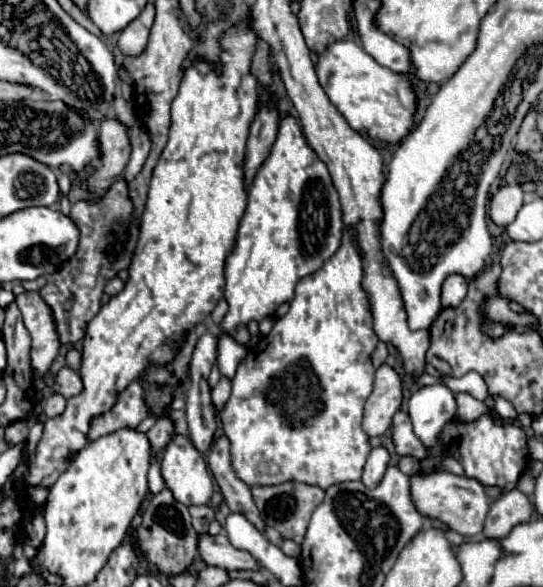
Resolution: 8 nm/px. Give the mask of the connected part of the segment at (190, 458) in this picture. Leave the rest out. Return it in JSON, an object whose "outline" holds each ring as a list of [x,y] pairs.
{"outline":[[[175,435],[167,443],[161,461],[161,473],[165,485],[173,497],[183,505],[209,503],[213,495],[211,475],[201,453],[193,447],[187,435]]]}

